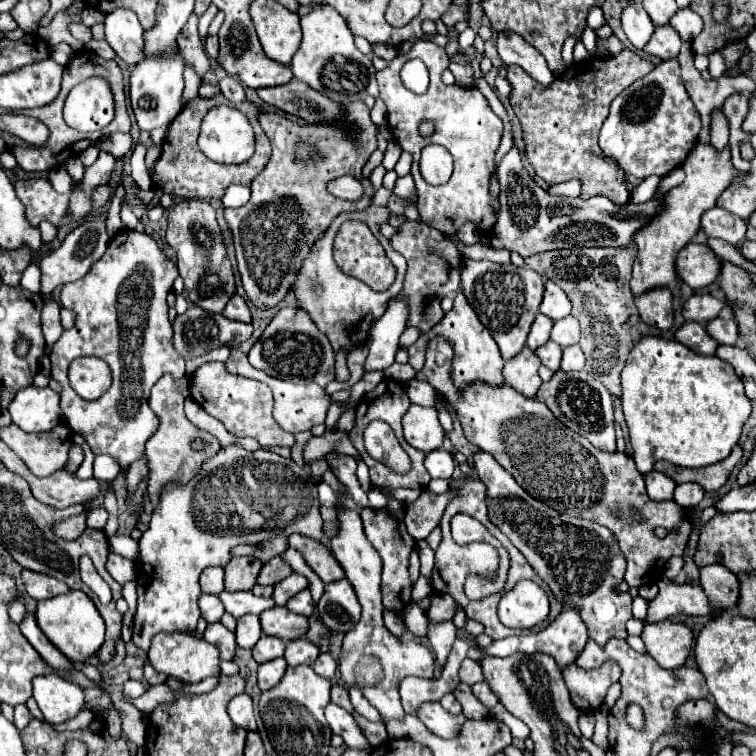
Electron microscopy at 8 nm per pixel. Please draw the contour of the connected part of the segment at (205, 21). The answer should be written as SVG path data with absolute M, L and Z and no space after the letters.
M210 5L210 7L206 9L206 13L200 17L200 27L198 27L198 31L200 31L200 37L202 37L202 39L208 35L208 25L210 25L210 21L214 19L216 13L218 13L218 7L216 7L216 5Z

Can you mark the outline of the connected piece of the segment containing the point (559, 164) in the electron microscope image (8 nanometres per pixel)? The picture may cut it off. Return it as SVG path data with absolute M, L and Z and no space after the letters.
M624 49L616 57L574 63L552 85L542 87L522 67L510 65L510 105L522 123L526 157L536 175L548 185L578 179L582 183L582 199L604 195L618 207L626 205L630 201L630 191L624 171L618 167L618 163L614 163L614 159L602 155L598 147L598 131L608 115L612 99L636 79L648 75L652 69L654 63L650 59Z

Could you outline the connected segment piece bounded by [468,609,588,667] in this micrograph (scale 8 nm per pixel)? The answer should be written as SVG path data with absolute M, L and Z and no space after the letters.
M564 609L544 631L530 633L530 635L520 635L520 637L510 637L510 639L502 639L502 641L494 641L490 647L468 651L468 657L478 661L482 657L482 653L484 655L496 655L496 657L510 657L514 653L524 653L524 655L546 653L546 655L554 657L558 667L566 667L566 665L570 665L570 663L574 663L578 659L578 655L582 653L586 641L588 641L588 633L586 633L586 625L582 623L580 615L574 609Z

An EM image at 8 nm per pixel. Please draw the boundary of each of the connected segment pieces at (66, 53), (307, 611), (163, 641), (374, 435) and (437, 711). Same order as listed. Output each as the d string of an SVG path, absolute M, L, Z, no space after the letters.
M58 43L50 48L51 58L60 65L67 65L68 61L74 57L74 49L68 47L68 43Z
M300 591L298 595L290 597L290 601L286 603L286 607L294 613L302 613L302 615L312 615L312 609L314 609L314 603L312 603L312 597L310 597L310 591Z
M158 633L152 639L152 645L148 649L148 661L150 665L166 673L168 677L178 677L184 683L198 683L210 675L220 675L220 659L216 647L206 643L204 639L196 639L188 633Z
M374 421L364 431L366 451L372 459L384 463L390 471L404 475L410 471L410 457L400 447L396 435L384 421Z
M428 701L428 703L422 703L420 709L418 709L418 719L436 735L444 737L444 739L450 739L456 735L458 727L466 721L466 717L461 713L460 715L450 715L442 709L442 705L438 701Z

